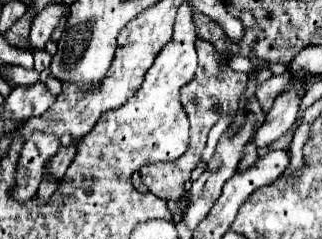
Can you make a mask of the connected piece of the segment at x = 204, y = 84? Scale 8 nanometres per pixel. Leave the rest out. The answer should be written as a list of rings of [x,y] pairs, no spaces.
[[[197,40],[197,56],[199,56],[199,68],[195,72],[195,78],[181,88],[181,104],[189,116],[191,122],[191,142],[189,150],[185,154],[199,154],[201,150],[191,148],[205,148],[207,132],[215,126],[215,122],[221,116],[236,114],[240,107],[241,92],[246,89],[248,75],[243,72],[235,72],[229,66],[219,66],[219,60],[215,56],[215,48],[207,40]]]

